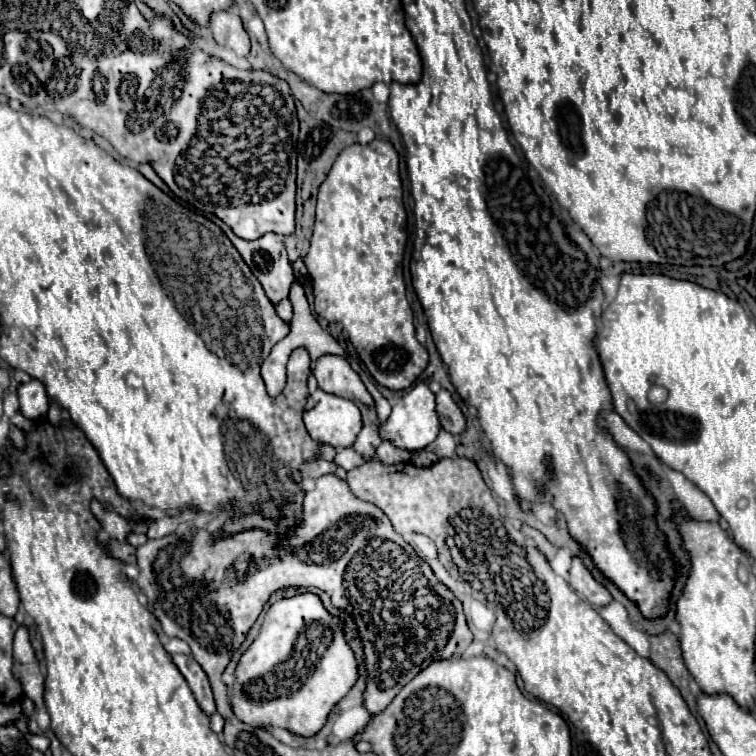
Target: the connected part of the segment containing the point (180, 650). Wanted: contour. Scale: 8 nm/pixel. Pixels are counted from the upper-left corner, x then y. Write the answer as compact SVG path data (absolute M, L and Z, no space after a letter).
M169 638L163 646L171 654L189 654L189 644L185 644L185 640L181 640L181 638Z

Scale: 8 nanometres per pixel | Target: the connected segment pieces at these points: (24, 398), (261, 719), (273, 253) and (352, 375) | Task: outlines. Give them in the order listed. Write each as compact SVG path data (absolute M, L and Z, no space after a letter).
M39 380L19 384L17 396L19 396L19 408L21 408L23 416L27 416L31 420L45 418L45 414L49 410L49 396L45 392L45 386Z
M307 592L297 594L293 598L283 598L267 608L259 638L243 654L237 666L237 686L231 692L231 704L237 718L251 726L275 724L301 736L313 736L325 724L331 708L349 692L349 688L355 682L355 656L341 634L339 620L327 614L327 610L321 606L321 600L315 594Z
M210 214L210 220L217 224L229 240L233 242L233 246L239 250L239 254L243 256L243 260L247 262L247 266L251 268L251 272L257 276L257 280L261 282L265 294L269 296L269 300L273 304L277 304L279 300L283 300L283 298L289 296L289 288L291 288L291 284L295 280L295 274L293 274L293 268L291 268L291 264L287 260L287 250L285 250L285 244L283 244L283 236L265 234L265 236L253 240L253 242L247 242L247 240L236 236L231 228L215 215Z
M325 354L313 362L313 376L317 386L325 392L331 392L341 398L357 400L363 404L373 404L371 394L367 392L365 384L361 382L359 374L351 368L351 364L343 356Z

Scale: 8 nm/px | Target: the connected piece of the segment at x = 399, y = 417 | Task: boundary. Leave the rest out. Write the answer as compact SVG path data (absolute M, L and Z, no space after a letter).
M417 382L413 388L407 390L407 394L403 394L397 400L397 404L391 410L391 416L379 426L379 436L383 442L389 442L391 446L403 452L419 452L437 438L439 430L441 426L435 414L435 394L425 382Z

